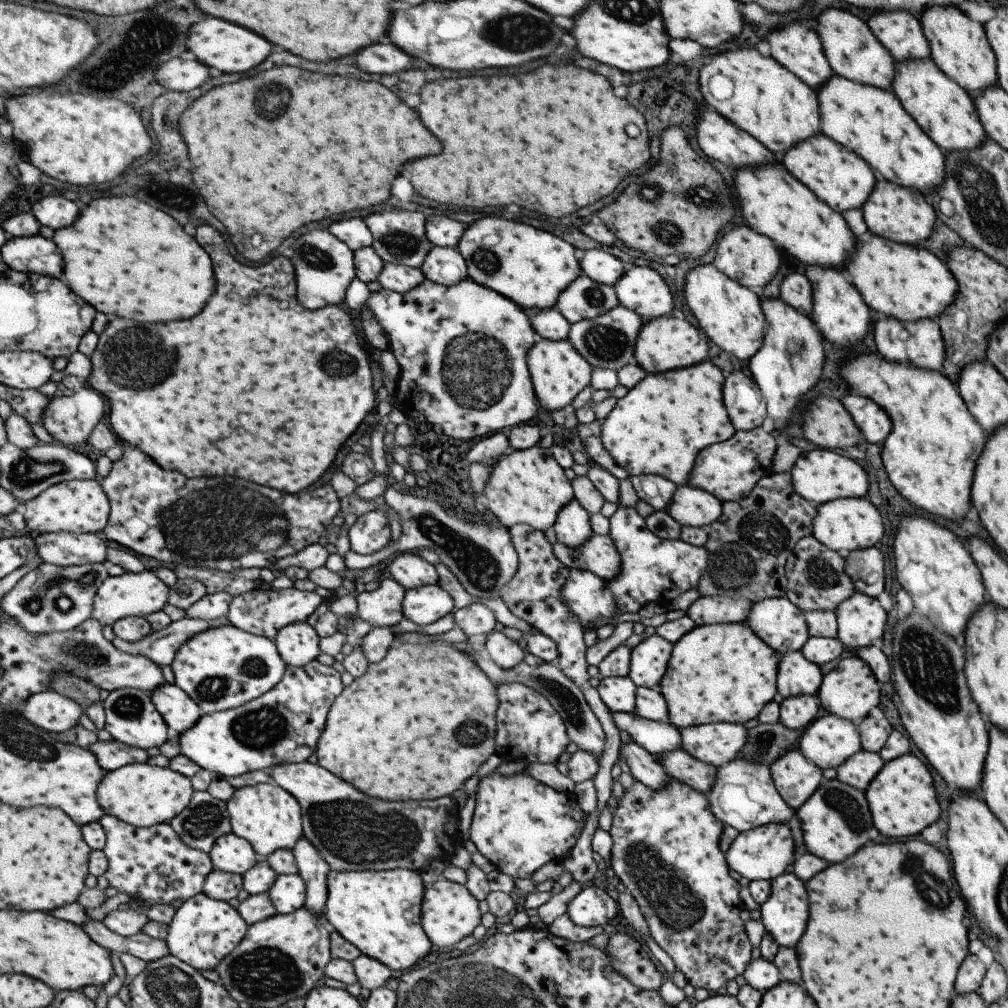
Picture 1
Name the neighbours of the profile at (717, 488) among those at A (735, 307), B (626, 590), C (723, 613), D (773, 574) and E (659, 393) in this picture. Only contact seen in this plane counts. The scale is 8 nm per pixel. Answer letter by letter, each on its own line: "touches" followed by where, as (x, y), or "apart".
A: apart
B: apart
C: apart
D: touches (750, 490)
E: touches (700, 450)

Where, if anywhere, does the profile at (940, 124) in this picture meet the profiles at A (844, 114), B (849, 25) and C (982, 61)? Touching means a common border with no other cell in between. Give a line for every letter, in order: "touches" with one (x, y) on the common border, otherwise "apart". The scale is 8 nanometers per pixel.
A: touches (915, 121)
B: touches (892, 76)
C: touches (950, 78)

